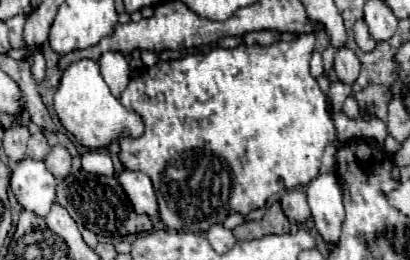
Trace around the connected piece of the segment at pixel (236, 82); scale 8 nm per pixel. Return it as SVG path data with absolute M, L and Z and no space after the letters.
M310 32L310 34L296 36L296 40L292 40L292 42L274 42L270 46L244 46L244 44L240 44L232 50L212 48L210 52L188 54L180 60L159 61L156 66L141 69L131 77L130 84L122 92L120 100L124 102L124 106L136 110L144 118L146 130L136 140L120 140L120 162L128 170L140 170L140 172L150 176L154 190L156 190L156 198L158 198L160 218L168 228L180 230L180 232L206 232L210 226L222 224L228 214L232 214L232 212L250 214L252 210L262 208L266 204L266 200L270 196L274 196L276 192L308 184L318 174L322 152L324 152L328 140L334 142L336 130L334 130L334 124L330 118L328 98L318 88L318 82L310 76L310 56L314 50L315 33Z

